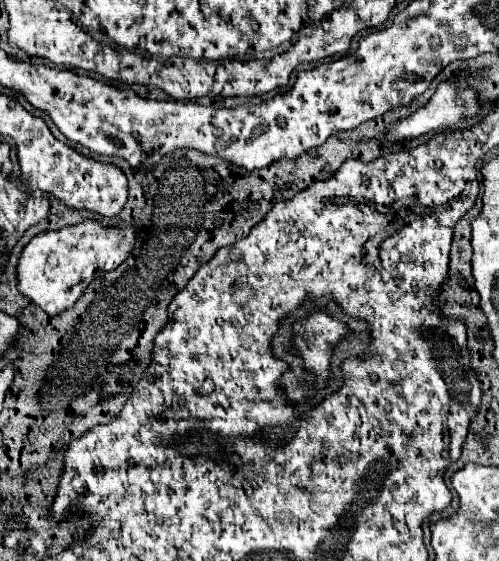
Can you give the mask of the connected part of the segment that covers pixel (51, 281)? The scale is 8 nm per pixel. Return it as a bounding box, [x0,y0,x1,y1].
[17,220,135,318]

